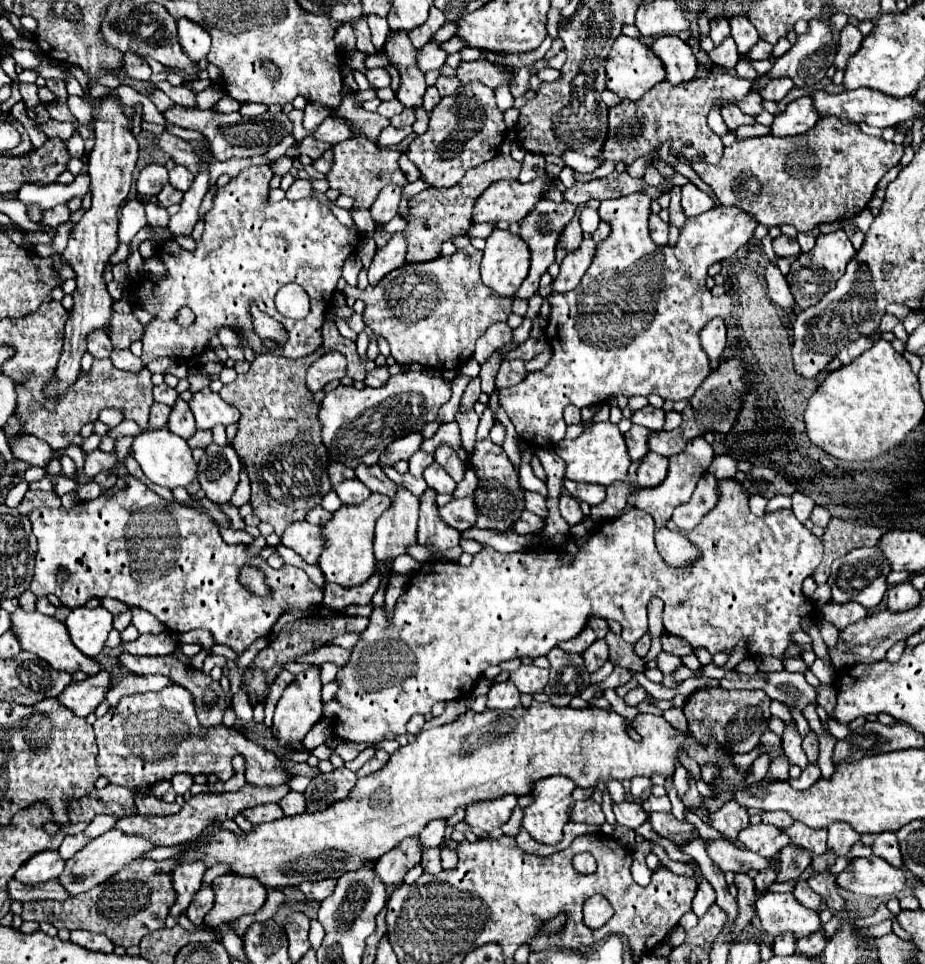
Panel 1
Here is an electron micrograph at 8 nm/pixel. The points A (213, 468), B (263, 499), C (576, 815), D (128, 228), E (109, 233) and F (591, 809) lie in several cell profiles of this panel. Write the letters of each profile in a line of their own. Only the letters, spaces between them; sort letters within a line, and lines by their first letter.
A
B
C F
D
E

